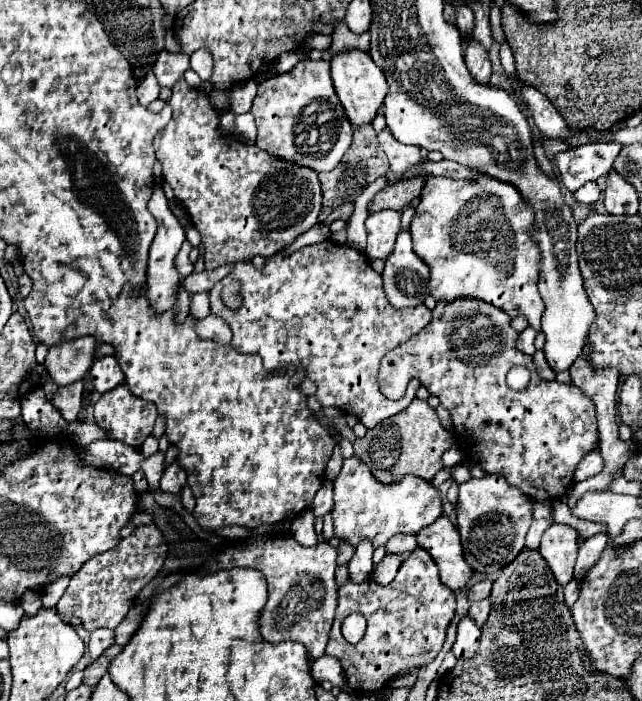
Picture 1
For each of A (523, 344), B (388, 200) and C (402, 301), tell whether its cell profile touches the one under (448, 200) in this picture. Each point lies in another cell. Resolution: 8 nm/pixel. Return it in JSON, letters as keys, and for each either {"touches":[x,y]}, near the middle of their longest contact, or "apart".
{"A":{"touches":[533,328]},"B":{"touches":[424,185]},"C":{"touches":[422,260]}}

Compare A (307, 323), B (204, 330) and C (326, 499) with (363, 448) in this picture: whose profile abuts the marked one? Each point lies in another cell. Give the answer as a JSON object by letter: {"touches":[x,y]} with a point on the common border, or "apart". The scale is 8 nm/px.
{"A":{"touches":[392,415]},"B":"apart","C":"apart"}

